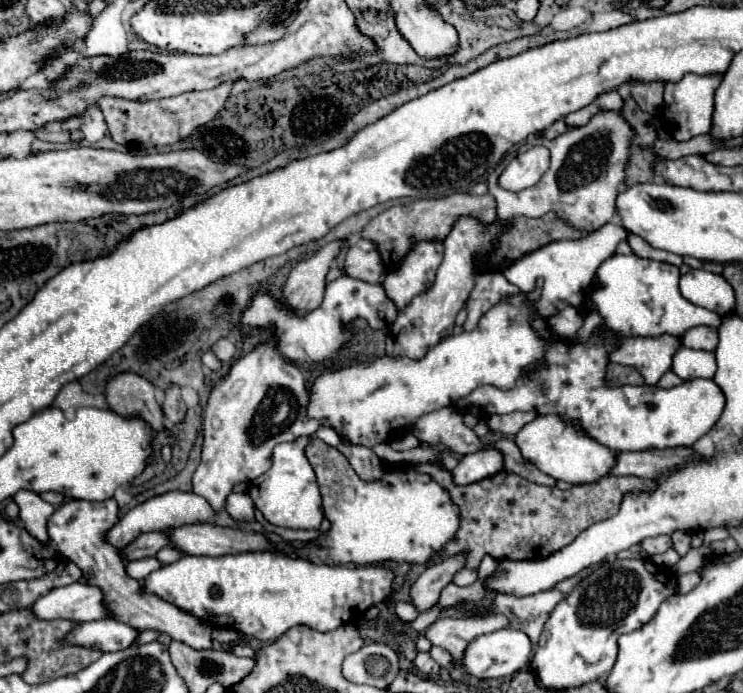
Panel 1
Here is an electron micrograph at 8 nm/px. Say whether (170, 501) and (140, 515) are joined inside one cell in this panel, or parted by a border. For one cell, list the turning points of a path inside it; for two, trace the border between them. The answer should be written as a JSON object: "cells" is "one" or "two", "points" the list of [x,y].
{"cells":"one","points":[[155,513]]}

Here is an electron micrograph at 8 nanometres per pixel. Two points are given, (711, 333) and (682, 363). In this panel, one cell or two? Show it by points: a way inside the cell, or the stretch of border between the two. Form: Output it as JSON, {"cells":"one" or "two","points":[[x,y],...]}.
{"cells":"two","points":[[681,342],[685,346],[688,346],[689,348],[704,350],[708,353],[714,353]]}

